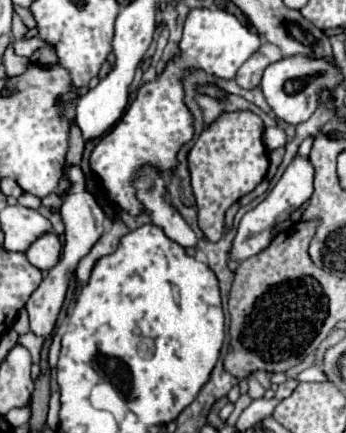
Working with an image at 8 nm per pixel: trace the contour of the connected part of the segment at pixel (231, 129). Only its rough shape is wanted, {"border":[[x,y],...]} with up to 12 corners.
{"border":[[220,115],[188,153],[198,225],[224,213],[268,171],[262,119]]}

